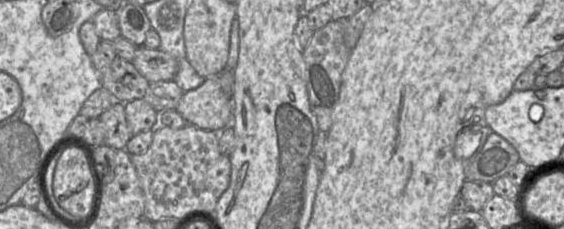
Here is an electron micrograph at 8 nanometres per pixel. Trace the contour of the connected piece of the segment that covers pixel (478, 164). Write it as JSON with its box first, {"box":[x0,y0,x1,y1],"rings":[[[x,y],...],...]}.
{"box":[465,132,520,183],"rings":[[[492,132],[481,150],[473,156],[465,167],[467,181],[493,183],[520,161],[517,150],[503,137]]]}

